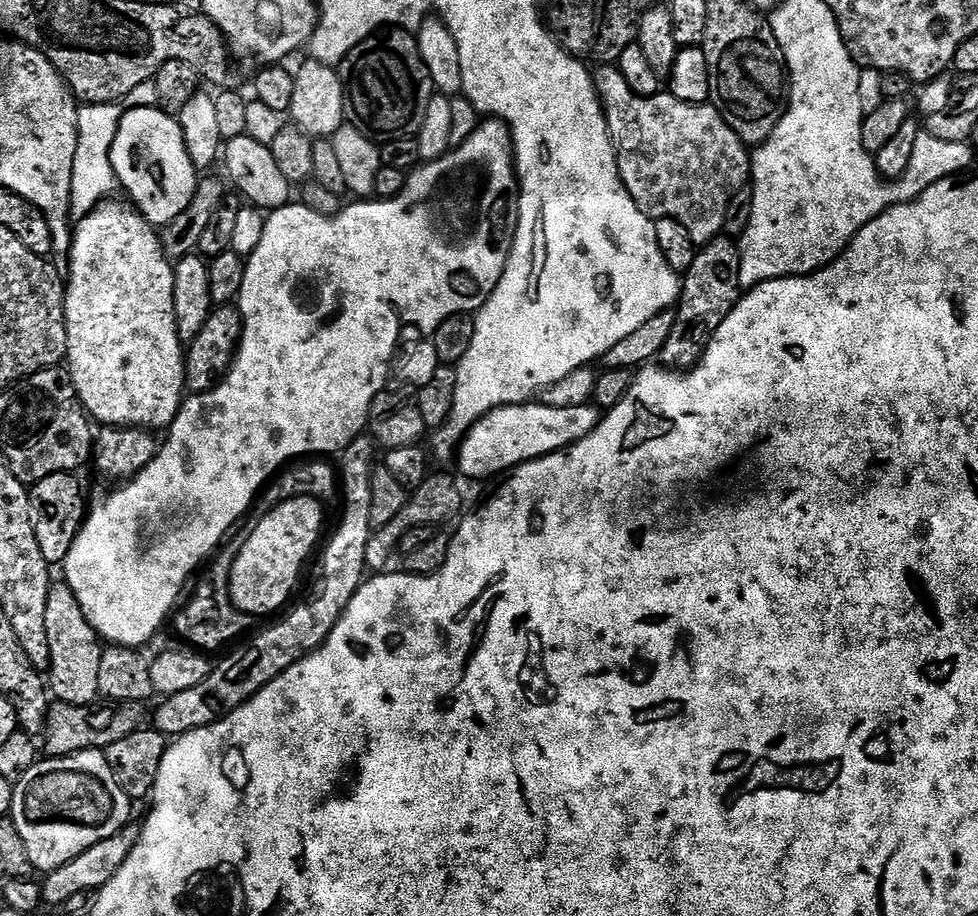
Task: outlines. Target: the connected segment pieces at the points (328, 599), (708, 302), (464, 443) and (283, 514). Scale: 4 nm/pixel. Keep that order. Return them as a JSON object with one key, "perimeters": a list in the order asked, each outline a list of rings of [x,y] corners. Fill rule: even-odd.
{"perimeters":[[[[364,520],[364,536],[340,536],[339,532],[344,532],[344,526],[338,522],[333,534],[329,537],[330,542],[327,544],[324,554],[322,556],[322,578],[319,580],[315,590],[314,596],[312,599],[306,601],[304,604],[298,605],[290,614],[290,616],[282,621],[280,621],[276,626],[272,626],[266,629],[264,632],[260,633],[248,646],[244,647],[242,650],[234,653],[232,656],[224,659],[217,667],[216,665],[209,671],[206,679],[202,681],[198,686],[194,686],[190,690],[182,690],[178,694],[170,694],[164,699],[161,699],[159,702],[160,705],[156,708],[156,713],[151,713],[150,720],[153,720],[155,731],[161,732],[162,735],[166,738],[175,738],[177,736],[185,736],[188,732],[193,732],[194,730],[198,730],[199,728],[205,728],[206,726],[210,726],[215,722],[215,720],[221,720],[222,717],[228,715],[229,712],[232,712],[234,709],[239,708],[241,705],[245,703],[250,697],[253,696],[256,692],[260,691],[265,687],[265,685],[269,684],[270,681],[273,680],[274,677],[278,677],[286,671],[292,664],[296,663],[300,657],[303,655],[303,652],[306,649],[313,649],[319,647],[324,643],[326,637],[333,630],[333,626],[340,620],[341,613],[344,612],[346,606],[350,602],[350,598],[353,597],[353,594],[356,593],[357,589],[360,588],[360,585],[363,584],[364,577],[367,571],[366,560],[366,546],[369,544],[369,539],[372,537],[373,529],[370,526],[370,520]]],[[[721,234],[697,251],[694,266],[683,273],[674,330],[666,346],[662,346],[659,363],[673,370],[695,368],[696,363],[704,357],[704,347],[718,326],[726,322],[730,310],[734,310],[741,295],[740,249],[735,239]]],[[[542,402],[527,404],[511,404],[490,410],[476,425],[465,434],[460,441],[460,447],[454,456],[454,464],[460,467],[464,476],[472,480],[488,480],[499,472],[511,473],[512,469],[531,460],[549,456],[552,452],[562,452],[572,444],[577,444],[586,434],[590,434],[602,419],[601,409],[595,403],[589,402],[582,406],[546,406]]],[[[299,496],[281,499],[275,507],[263,513],[265,516],[253,526],[244,545],[239,545],[228,575],[232,605],[239,612],[247,612],[252,618],[268,616],[291,598],[308,555],[320,540],[320,531],[324,528],[324,508],[325,505],[312,496]]]]}

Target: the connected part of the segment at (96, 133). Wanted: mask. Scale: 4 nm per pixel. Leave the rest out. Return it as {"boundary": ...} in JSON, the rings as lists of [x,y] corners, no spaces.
{"boundary":[[[123,103],[84,104],[78,114],[78,150],[74,154],[72,189],[70,190],[71,219],[79,222],[117,191],[118,181],[114,174],[111,150],[118,134],[120,120],[126,111]]]}

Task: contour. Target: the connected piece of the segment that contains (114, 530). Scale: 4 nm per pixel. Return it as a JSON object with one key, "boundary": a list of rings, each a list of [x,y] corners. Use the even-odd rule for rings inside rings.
{"boundary":[[[485,119],[477,123],[470,138],[455,145],[442,158],[421,163],[409,175],[404,189],[394,198],[360,198],[352,203],[356,204],[349,208],[348,205],[341,207],[337,216],[323,216],[314,214],[314,210],[310,210],[302,202],[289,202],[283,208],[275,209],[265,219],[262,242],[258,242],[258,250],[254,250],[251,256],[247,257],[244,266],[242,290],[238,297],[242,327],[232,367],[219,383],[212,386],[217,388],[189,395],[183,401],[176,420],[167,429],[168,437],[162,440],[155,458],[138,475],[121,483],[117,492],[110,493],[105,500],[100,500],[93,508],[91,505],[87,509],[64,559],[62,580],[76,600],[76,605],[80,607],[80,613],[101,641],[122,648],[143,649],[143,644],[163,626],[164,619],[173,615],[177,607],[176,599],[179,598],[184,583],[191,578],[192,571],[200,563],[203,565],[216,547],[219,549],[225,543],[224,535],[243,518],[248,507],[253,507],[261,489],[285,465],[297,458],[308,458],[313,454],[339,453],[369,427],[372,403],[377,395],[385,391],[384,383],[388,376],[390,380],[390,369],[401,343],[400,331],[404,324],[409,324],[412,328],[425,328],[425,333],[431,334],[438,330],[438,326],[442,326],[442,322],[446,322],[446,318],[479,312],[490,294],[494,294],[506,270],[508,255],[512,253],[512,240],[516,236],[516,223],[520,217],[520,190],[516,179],[516,153],[512,151],[512,130],[502,120]]]}

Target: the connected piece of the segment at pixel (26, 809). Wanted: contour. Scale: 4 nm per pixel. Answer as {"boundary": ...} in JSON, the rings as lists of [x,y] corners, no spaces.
{"boundary":[[[87,748],[69,756],[37,759],[35,766],[26,770],[20,780],[15,781],[10,819],[22,838],[22,846],[26,846],[26,854],[33,869],[37,873],[47,874],[78,858],[78,854],[90,850],[90,846],[98,846],[98,842],[129,827],[131,820],[128,819],[132,816],[132,808],[133,801],[128,799],[122,786],[114,782],[114,770],[110,770],[107,755],[101,749]]]}

